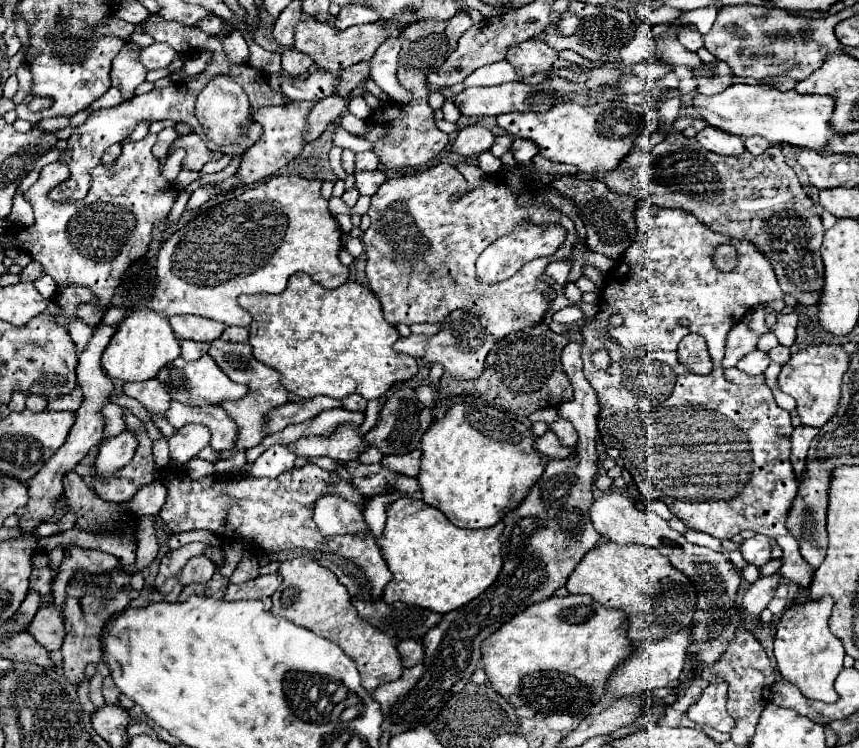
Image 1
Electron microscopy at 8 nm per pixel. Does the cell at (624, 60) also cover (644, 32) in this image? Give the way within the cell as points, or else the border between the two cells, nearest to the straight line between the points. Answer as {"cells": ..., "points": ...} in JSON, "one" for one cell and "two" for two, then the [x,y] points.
{"cells":"one","points":[[634,47]]}

